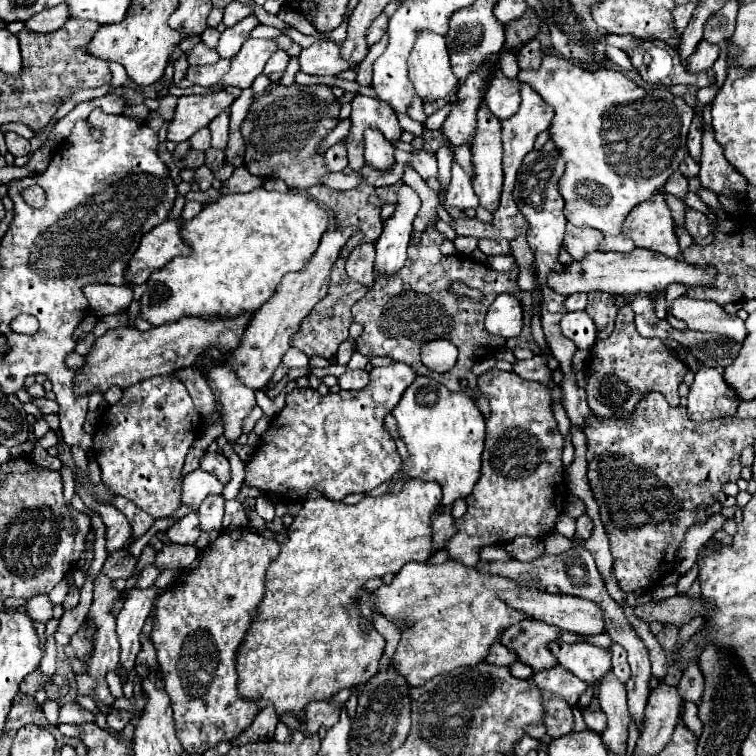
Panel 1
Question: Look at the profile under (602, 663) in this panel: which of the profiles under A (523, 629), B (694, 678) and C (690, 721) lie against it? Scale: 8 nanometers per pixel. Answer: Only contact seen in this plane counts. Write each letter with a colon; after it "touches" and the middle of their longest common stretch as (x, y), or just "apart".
A: touches (553, 651)
B: apart
C: apart

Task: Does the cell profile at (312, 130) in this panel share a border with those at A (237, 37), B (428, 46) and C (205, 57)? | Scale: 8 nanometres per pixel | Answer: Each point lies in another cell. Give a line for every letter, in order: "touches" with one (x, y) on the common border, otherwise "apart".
A: apart
B: apart
C: apart

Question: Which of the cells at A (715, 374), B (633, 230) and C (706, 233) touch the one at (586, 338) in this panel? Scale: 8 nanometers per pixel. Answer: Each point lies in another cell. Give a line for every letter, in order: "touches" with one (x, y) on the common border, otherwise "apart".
A: apart
B: apart
C: apart

